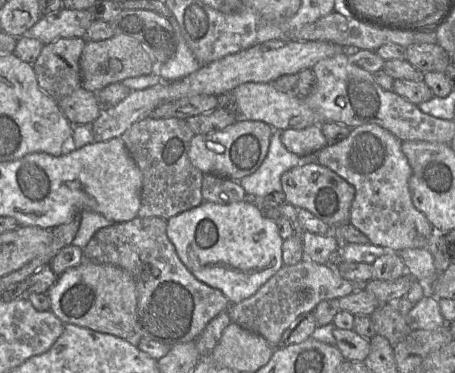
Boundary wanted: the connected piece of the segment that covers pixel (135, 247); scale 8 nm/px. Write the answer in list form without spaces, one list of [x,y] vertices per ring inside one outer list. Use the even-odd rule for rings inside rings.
[[[136,217],[101,228],[83,249],[83,253],[85,260],[117,266],[134,278],[137,290],[135,337],[139,339],[152,340],[170,347],[196,340],[209,322],[231,305],[220,290],[199,281],[180,260],[168,237],[167,220],[164,218]]]

